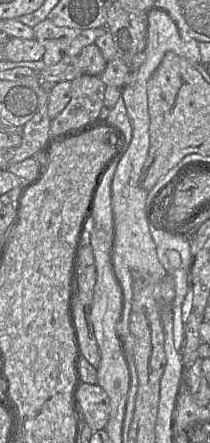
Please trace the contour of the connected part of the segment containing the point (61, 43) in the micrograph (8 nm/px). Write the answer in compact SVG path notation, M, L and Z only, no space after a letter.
M49 18L33 27L35 38L45 48L46 66L57 64L64 56L78 56L82 49L95 43L105 28L78 29L56 26Z

